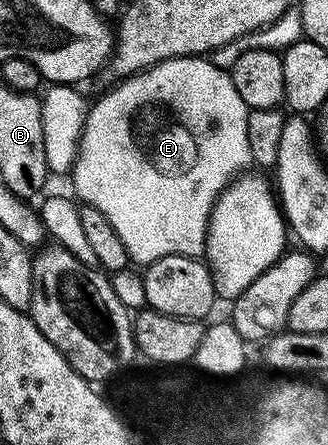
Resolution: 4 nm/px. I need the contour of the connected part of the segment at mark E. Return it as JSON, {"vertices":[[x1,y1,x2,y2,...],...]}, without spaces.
{"vertices":[[204,55,180,56,164,60,155,66,146,68,144,72,135,72,112,86,114,88,106,96,99,97,95,102,93,100,88,109,85,127,77,148,77,158,71,169,73,188,77,191,78,196,76,199,82,205,99,210,99,214,103,214,103,218,107,218,107,222,111,222,111,226,115,226,115,234,119,234,123,246,127,246,127,254,134,265,148,266,151,262,164,256,200,257,205,250,203,233,209,228,209,216,213,212,213,205,221,197,222,192,248,169,245,167,253,164,247,136,247,118,251,109,239,96,230,73,219,69,217,65,213,64,212,59,206,58]]}

